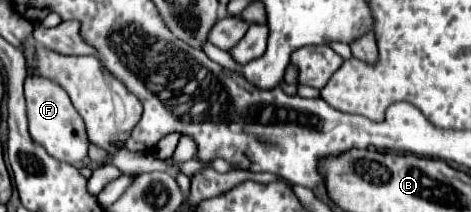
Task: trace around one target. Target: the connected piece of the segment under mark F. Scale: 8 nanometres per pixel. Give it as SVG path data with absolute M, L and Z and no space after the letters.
M30 75L24 85L24 97L28 107L28 127L34 141L38 141L56 161L68 165L80 165L88 155L88 137L80 113L74 109L68 93L54 81L46 77Z

